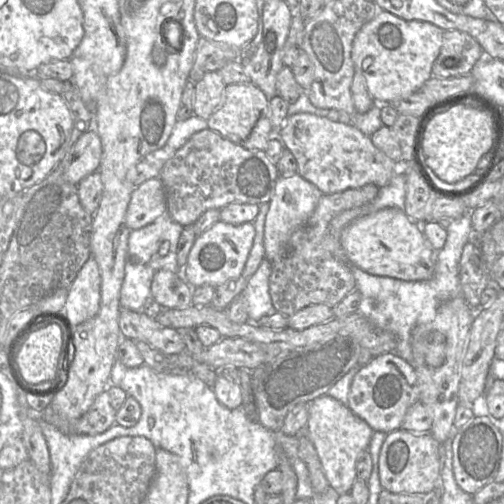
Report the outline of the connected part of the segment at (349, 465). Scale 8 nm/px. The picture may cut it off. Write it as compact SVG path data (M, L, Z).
M324 394L308 403L308 437L313 442L330 486L339 494L347 494L357 479L356 465L361 452L368 449L373 429L337 399Z

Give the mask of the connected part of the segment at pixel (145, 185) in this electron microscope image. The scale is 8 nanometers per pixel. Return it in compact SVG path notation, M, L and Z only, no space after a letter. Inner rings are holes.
M151 178L135 187L126 211L126 225L140 229L166 212L166 197L160 178Z

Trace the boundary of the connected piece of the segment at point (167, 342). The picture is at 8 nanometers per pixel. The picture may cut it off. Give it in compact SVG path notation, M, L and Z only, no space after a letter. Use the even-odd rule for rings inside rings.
M120 306L119 329L122 337L143 341L166 355L186 350L186 345L176 328L165 327L144 312L135 312Z

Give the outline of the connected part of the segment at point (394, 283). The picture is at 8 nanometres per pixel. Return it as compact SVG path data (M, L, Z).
M470 213L454 219L446 230L445 245L436 252L434 274L428 280L405 281L388 276L372 275L351 263L346 263L355 278L355 290L358 290L361 294L361 302L358 311L355 313L360 313L378 328L397 335L398 345L395 353L410 365L413 365L413 354L410 345L412 329L416 325L433 321L438 308L443 303L462 297L459 263L464 246L473 237Z

